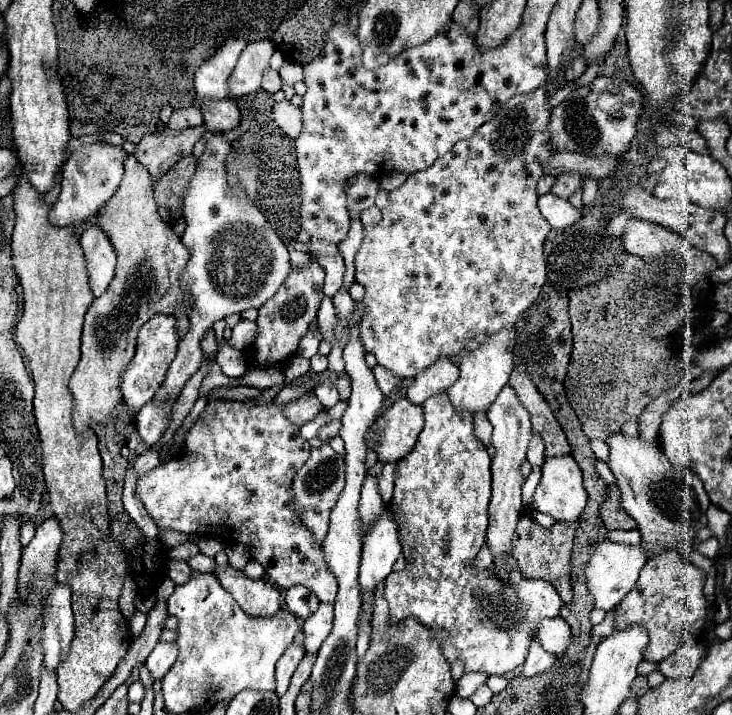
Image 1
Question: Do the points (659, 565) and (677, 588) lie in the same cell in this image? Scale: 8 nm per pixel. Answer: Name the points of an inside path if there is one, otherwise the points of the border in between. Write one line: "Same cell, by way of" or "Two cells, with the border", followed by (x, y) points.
Same cell, by way of (673, 593)

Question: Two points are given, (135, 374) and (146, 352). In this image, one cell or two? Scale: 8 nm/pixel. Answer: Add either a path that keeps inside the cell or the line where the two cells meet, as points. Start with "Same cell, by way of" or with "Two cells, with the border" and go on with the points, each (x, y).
Same cell, by way of (144, 364)

